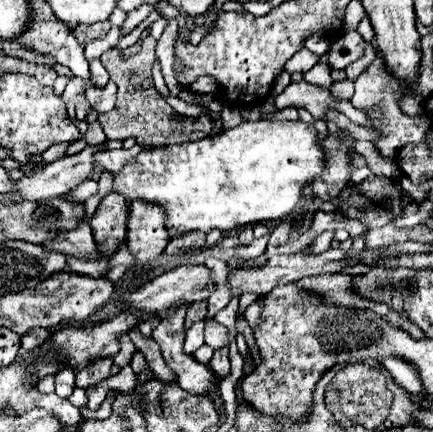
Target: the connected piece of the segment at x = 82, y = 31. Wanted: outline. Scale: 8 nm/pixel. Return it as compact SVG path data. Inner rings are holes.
M105 20L105 22L99 22L99 24L91 24L91 26L87 26L87 24L77 26L77 28L73 30L73 34L75 34L75 38L77 38L81 44L87 44L87 42L91 42L91 40L103 38L109 28L111 28L111 24L109 24L109 20Z

